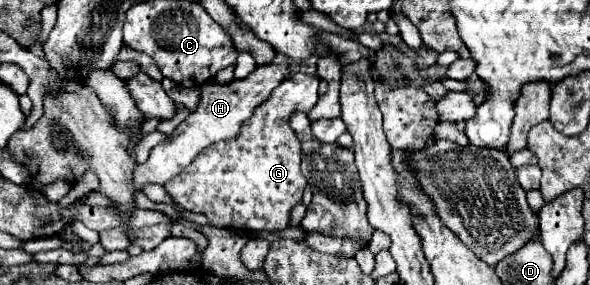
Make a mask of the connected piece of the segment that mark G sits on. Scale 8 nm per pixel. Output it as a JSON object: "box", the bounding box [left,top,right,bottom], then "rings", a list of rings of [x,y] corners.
{"box":[165,74,319,232],"rings":[[[289,74],[265,100],[253,116],[241,126],[241,134],[233,140],[221,140],[205,148],[195,162],[185,168],[179,176],[165,184],[165,190],[179,202],[185,210],[201,212],[213,226],[219,228],[237,228],[245,232],[255,230],[285,230],[291,220],[293,206],[301,204],[303,188],[307,186],[305,176],[301,174],[301,142],[297,140],[295,132],[289,128],[289,118],[293,112],[309,112],[313,104],[317,104],[317,86],[319,78],[311,74]]]}

